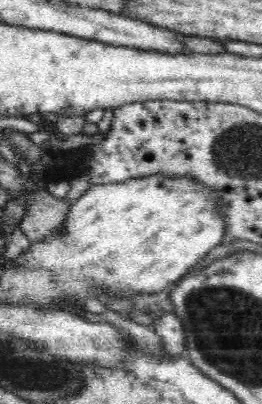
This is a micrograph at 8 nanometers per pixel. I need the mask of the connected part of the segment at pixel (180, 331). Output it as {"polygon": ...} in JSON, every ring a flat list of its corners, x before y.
{"polygon":[[164,313,150,325,154,332,161,336,164,349,174,356,186,354,185,332,181,319,175,313]]}

